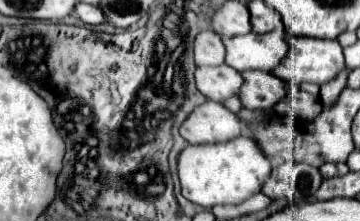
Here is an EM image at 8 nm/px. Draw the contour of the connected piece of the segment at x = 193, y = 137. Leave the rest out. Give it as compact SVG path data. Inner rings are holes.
M206 100L196 106L192 114L182 122L180 136L188 144L216 144L228 142L242 134L242 124L236 114L224 108L220 102Z

